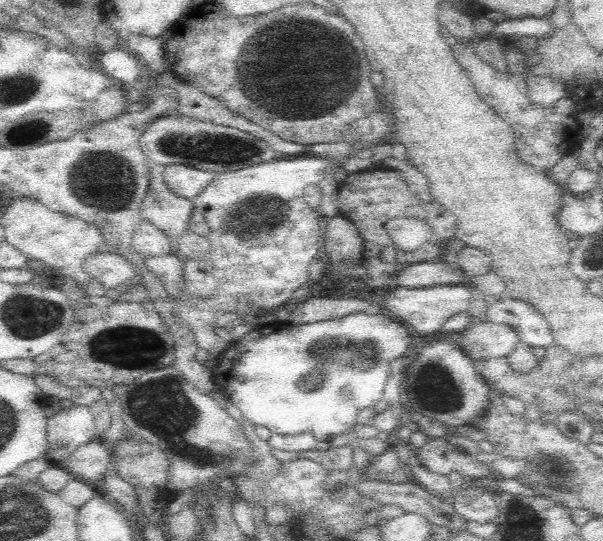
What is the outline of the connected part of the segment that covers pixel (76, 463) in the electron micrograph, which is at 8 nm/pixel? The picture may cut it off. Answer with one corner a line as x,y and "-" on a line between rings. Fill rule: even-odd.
98,438
80,445
56,465
70,472
74,479
94,482
110,472
111,458
112,450
107,450

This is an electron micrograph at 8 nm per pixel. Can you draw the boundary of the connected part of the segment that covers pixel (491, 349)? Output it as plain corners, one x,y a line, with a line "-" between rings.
472,320
470,325
461,332
459,346
471,359
476,360
507,358
520,341
518,334
507,324
488,320
486,322

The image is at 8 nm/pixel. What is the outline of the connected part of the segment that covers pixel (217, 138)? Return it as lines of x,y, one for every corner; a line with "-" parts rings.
177,112
156,117
149,125
149,128
144,130
139,145
142,147
146,160
153,167
158,168
169,164
187,164
200,170
218,173
228,170
240,170
247,166
256,166
262,164
262,162
274,160
274,158
282,158
272,151
264,141
258,140
246,132
236,128
216,125
208,121
196,120
196,118
190,118
189,116
182,116

